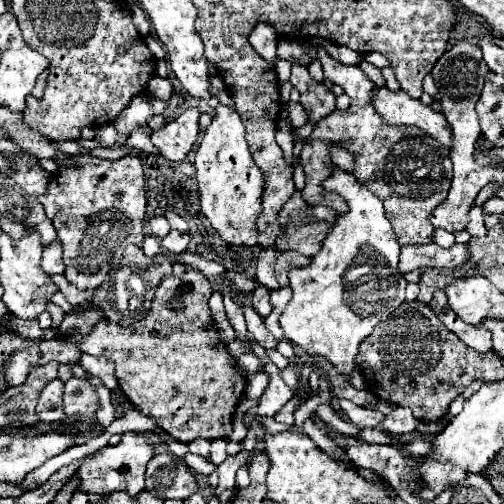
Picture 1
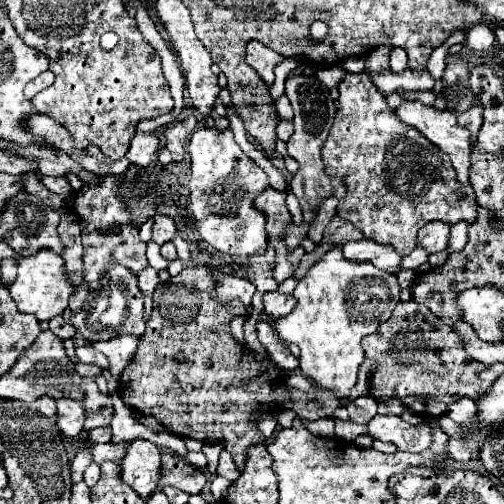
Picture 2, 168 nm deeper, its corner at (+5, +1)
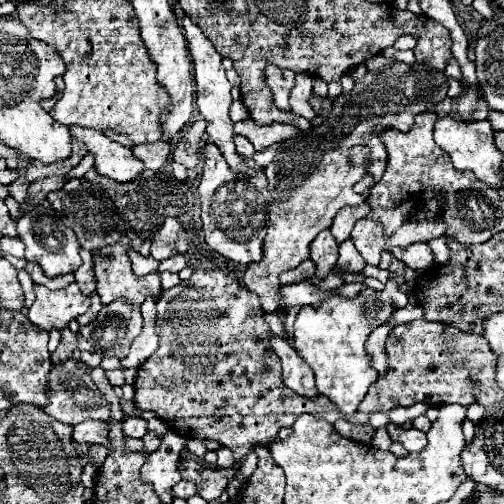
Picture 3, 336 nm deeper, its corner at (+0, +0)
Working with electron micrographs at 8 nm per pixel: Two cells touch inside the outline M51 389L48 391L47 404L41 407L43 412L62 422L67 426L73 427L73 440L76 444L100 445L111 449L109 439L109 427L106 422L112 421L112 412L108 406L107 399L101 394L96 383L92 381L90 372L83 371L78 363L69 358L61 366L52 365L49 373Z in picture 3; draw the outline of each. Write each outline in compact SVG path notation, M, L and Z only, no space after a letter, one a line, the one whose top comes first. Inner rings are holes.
M72 357L61 366L52 365L49 375L51 389L48 391L47 404L41 407L43 412L49 414L58 422L72 427L88 420L104 423L112 421L113 416L110 406L108 406L109 402L100 393L101 391L96 383L92 381L90 372L83 371Z
M88 420L73 427L73 440L76 444L100 445L111 449L109 427L104 422Z

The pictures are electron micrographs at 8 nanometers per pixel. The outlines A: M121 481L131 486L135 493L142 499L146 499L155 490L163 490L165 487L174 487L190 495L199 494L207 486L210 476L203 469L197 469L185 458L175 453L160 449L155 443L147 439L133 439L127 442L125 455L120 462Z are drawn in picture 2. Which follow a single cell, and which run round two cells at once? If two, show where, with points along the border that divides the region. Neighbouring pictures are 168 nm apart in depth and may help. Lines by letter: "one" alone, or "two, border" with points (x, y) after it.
A: two, border (163, 450), (160, 455), (156, 489)

